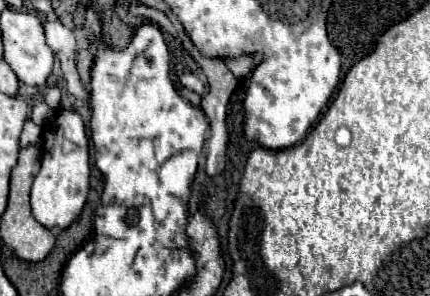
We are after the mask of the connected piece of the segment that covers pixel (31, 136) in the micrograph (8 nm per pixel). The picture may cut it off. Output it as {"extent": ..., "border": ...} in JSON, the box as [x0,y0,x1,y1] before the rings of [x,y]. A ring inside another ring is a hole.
{"extent":[21,119,41,147],"border":[[[31,119],[25,121],[23,133],[21,133],[21,147],[29,147],[29,145],[41,147],[41,127],[35,125]]]}

